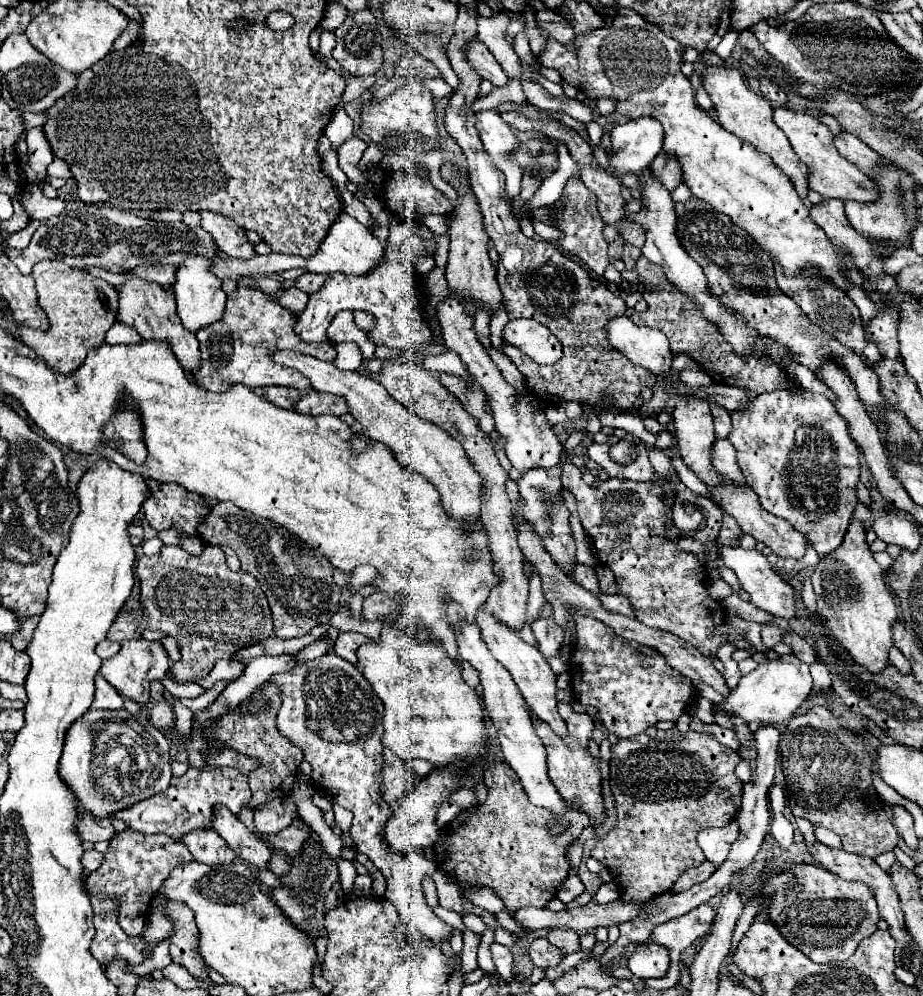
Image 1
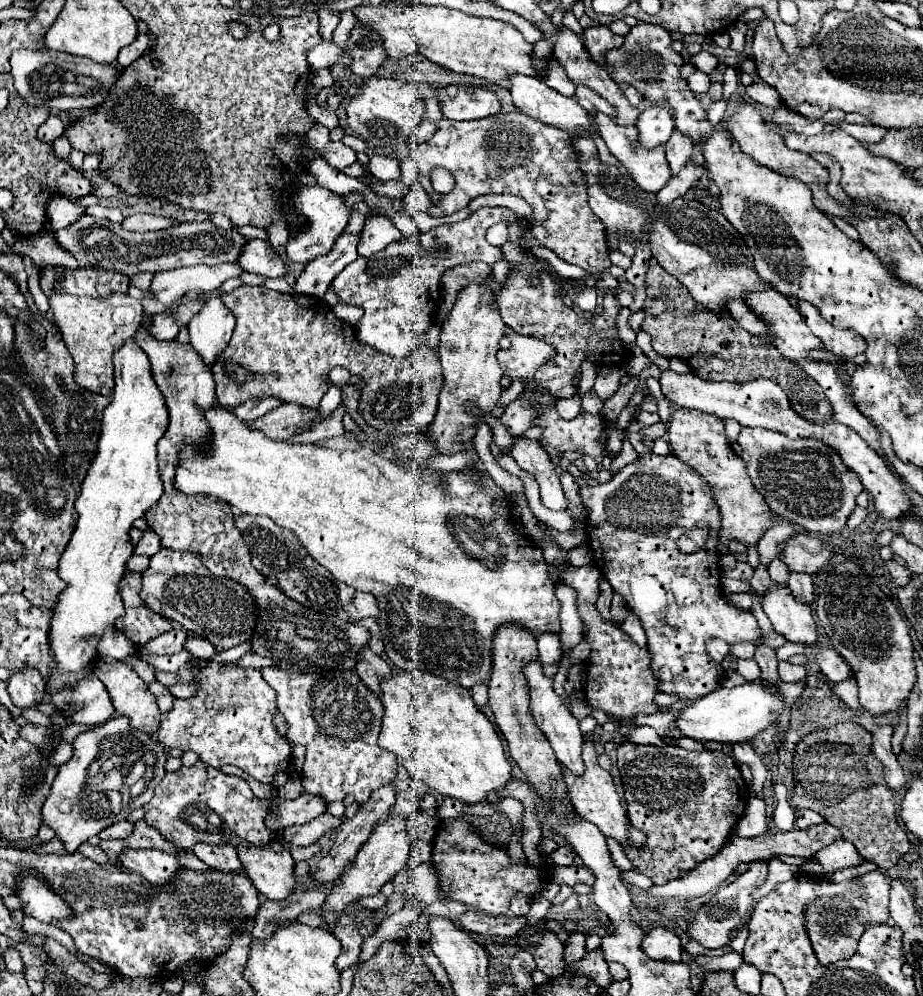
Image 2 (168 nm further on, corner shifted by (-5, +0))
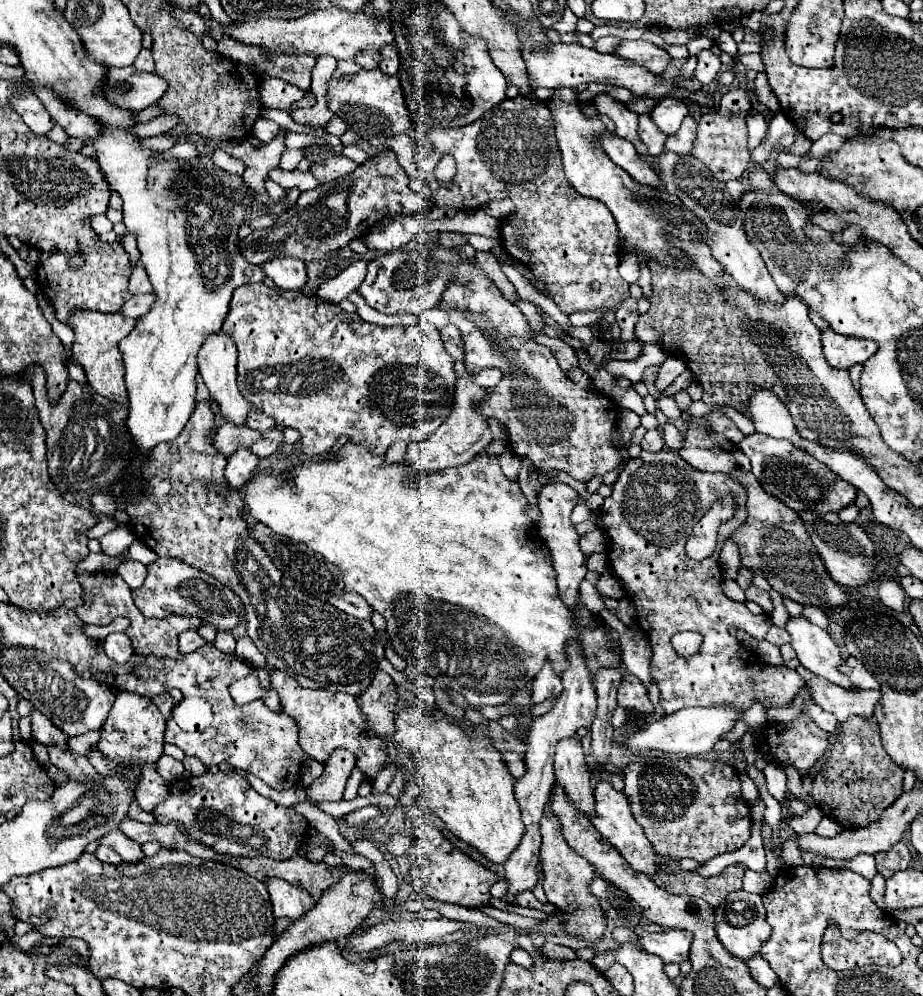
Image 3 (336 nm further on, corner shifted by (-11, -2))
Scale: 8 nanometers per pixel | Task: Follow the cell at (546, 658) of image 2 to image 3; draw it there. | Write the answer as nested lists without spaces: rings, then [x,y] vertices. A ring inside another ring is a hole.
[[[546,663],[540,669],[540,673],[534,679],[534,683],[532,683],[532,701],[534,701],[534,705],[540,705],[540,703],[544,703],[550,697],[558,697],[560,693],[562,693],[560,677],[554,673],[552,665]]]

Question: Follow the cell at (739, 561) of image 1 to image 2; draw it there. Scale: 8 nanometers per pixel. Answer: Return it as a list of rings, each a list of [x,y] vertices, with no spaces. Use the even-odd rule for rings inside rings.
[[[772,583],[762,595],[762,609],[772,621],[776,633],[796,643],[816,643],[818,629],[812,617],[812,607],[794,597],[788,585]]]

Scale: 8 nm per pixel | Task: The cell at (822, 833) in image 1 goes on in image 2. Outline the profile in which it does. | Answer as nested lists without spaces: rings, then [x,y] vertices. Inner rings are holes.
[[[844,839],[830,843],[830,847],[826,847],[826,849],[820,849],[816,853],[816,859],[822,863],[826,875],[832,875],[834,871],[838,871],[842,867],[854,867],[854,865],[862,863],[862,857],[858,855],[856,847]]]

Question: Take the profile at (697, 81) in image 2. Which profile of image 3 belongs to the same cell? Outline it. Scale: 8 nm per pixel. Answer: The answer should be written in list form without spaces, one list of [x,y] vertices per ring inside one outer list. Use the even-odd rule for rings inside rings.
[[[704,49],[704,51],[700,51],[700,53],[696,55],[696,61],[698,61],[698,65],[696,65],[696,69],[694,69],[696,79],[698,79],[702,85],[710,85],[710,83],[718,77],[718,71],[720,71],[720,67],[722,67],[718,55],[712,53],[710,49]]]

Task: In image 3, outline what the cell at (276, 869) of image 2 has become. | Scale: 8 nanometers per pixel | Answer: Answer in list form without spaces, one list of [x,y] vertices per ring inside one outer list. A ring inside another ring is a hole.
[[[266,879],[264,885],[270,893],[274,915],[278,919],[286,917],[290,921],[296,921],[316,905],[316,901],[312,899],[310,893],[286,883],[284,879]]]

